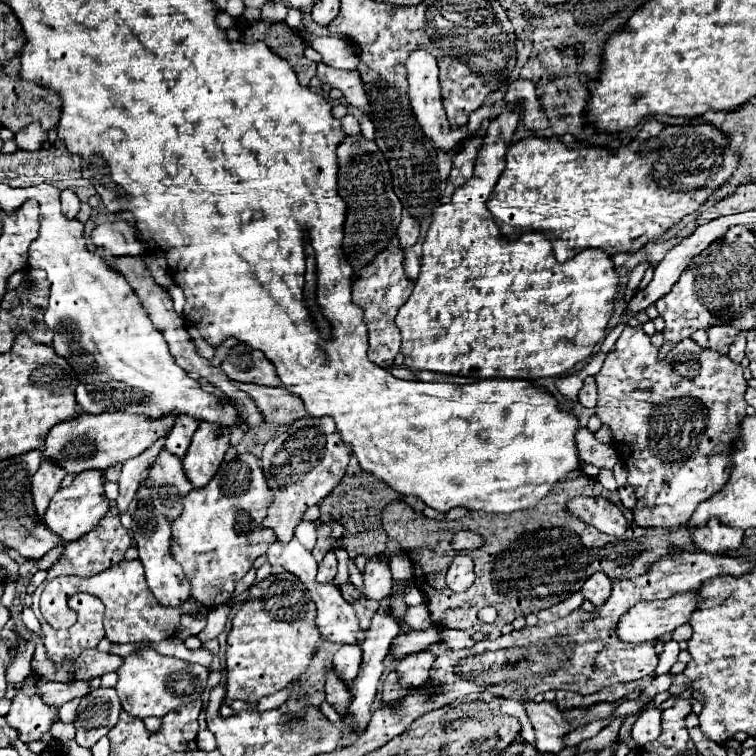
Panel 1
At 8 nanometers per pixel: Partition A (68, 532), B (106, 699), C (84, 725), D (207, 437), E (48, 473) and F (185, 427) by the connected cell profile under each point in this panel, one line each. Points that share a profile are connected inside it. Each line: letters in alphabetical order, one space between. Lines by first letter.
A
B C
D
E
F

